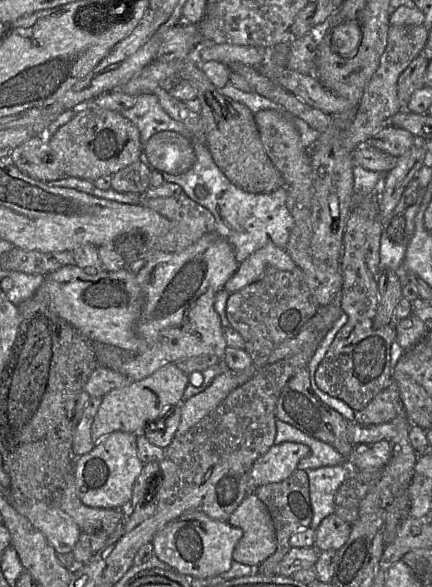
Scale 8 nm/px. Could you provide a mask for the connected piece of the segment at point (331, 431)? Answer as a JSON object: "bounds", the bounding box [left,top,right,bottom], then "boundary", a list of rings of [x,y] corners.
{"bounds":[275,367,354,459],"boundary":[[[307,367],[297,370],[283,387],[275,409],[276,418],[301,430],[309,436],[333,446],[345,459],[354,447],[349,439],[349,421],[325,404],[313,391]]]}

